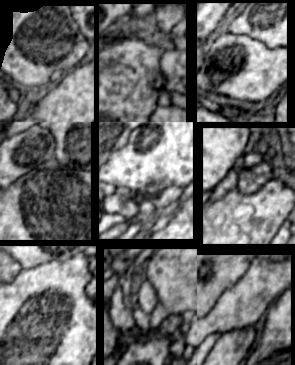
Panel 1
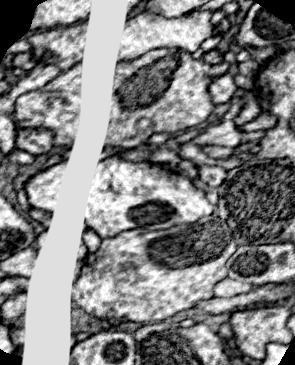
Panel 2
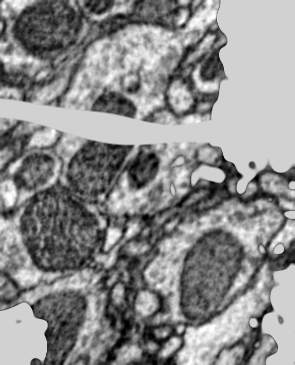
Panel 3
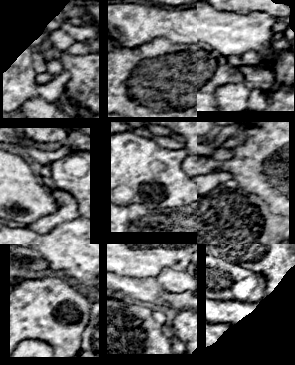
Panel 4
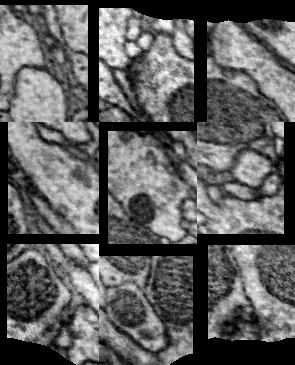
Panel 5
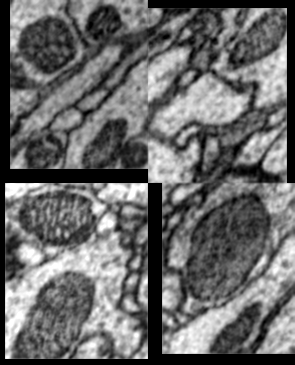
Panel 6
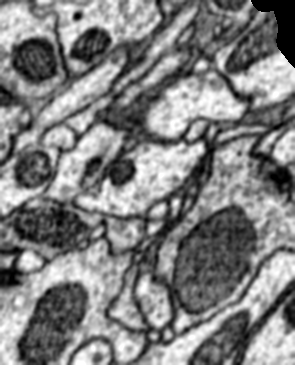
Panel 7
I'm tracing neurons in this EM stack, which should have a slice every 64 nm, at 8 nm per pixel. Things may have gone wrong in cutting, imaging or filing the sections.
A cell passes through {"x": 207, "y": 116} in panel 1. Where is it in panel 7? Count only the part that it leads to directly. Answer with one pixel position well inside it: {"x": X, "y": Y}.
{"x": 155, "y": 170}

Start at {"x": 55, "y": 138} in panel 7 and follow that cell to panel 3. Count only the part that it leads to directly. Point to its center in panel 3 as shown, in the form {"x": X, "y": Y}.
{"x": 47, "y": 136}

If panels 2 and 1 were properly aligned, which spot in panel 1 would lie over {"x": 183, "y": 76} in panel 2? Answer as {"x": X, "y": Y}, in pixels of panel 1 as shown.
{"x": 187, "y": 294}

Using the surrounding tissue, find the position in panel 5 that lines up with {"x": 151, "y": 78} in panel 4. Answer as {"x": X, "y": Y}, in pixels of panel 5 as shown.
{"x": 216, "y": 103}

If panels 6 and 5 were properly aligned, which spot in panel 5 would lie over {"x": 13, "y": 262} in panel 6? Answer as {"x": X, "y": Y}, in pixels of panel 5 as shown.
{"x": 248, "y": 321}

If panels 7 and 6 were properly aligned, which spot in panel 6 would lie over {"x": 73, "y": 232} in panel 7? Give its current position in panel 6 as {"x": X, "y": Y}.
{"x": 78, "y": 225}

